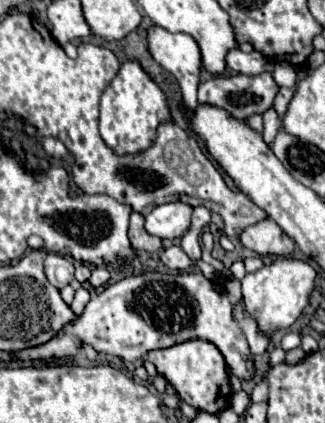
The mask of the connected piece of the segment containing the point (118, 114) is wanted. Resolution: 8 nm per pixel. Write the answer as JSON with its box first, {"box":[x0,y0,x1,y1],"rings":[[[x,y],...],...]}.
{"box":[100,62,170,154],"rings":[[[124,62],[100,98],[100,136],[118,154],[138,154],[156,138],[158,124],[170,120],[168,102],[138,62]]]}

